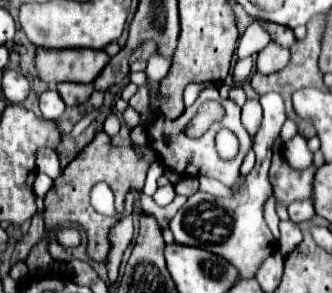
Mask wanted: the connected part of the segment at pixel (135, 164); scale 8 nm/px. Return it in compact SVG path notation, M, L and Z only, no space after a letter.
M99 131L95 139L71 161L63 173L53 181L51 191L45 195L45 229L49 235L61 225L75 223L87 233L87 257L89 259L105 259L109 251L109 227L115 223L113 217L99 215L89 205L89 191L95 183L105 181L115 193L115 209L121 213L125 207L125 195L131 187L143 187L145 175L149 169L149 159L139 157L133 147L113 147L111 137L105 131Z

